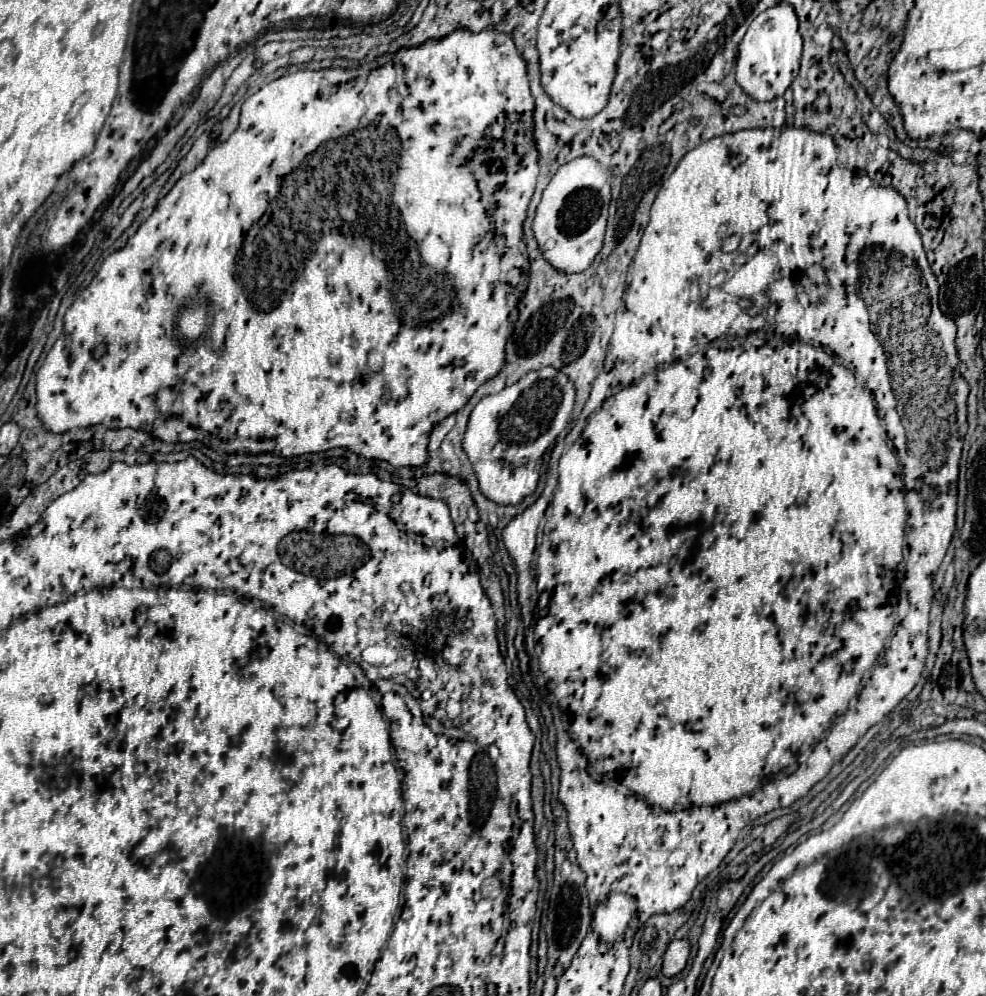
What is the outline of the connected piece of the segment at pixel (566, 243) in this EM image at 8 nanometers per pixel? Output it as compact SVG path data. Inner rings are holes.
M579 156L563 164L537 206L533 232L543 256L567 274L585 270L603 246L607 210L611 202L611 174L591 156Z

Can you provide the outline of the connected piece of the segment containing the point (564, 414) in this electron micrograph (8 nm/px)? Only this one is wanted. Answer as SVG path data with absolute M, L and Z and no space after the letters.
M551 366L533 370L521 378L521 382L479 400L469 416L463 450L473 464L473 472L485 498L503 506L513 506L535 492L539 482L537 462L567 428L573 406L573 382L561 370Z

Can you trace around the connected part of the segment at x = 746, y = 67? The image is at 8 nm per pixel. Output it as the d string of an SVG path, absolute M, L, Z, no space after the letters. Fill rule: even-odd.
M779 2L773 8L767 8L753 20L739 44L739 54L735 62L735 80L741 86L741 80L747 80L747 88L743 90L747 96L755 100L773 100L781 92L781 84L791 84L797 78L799 62L801 62L803 38L799 34L797 14L791 4ZM753 82L753 94L751 94Z

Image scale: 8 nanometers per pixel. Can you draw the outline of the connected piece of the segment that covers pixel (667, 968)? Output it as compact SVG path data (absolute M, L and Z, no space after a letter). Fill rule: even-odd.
M673 940L667 946L667 952L663 956L663 974L665 976L675 976L679 974L689 960L689 940Z

